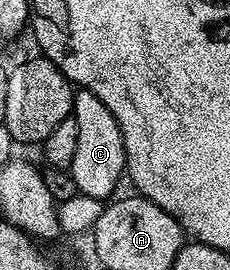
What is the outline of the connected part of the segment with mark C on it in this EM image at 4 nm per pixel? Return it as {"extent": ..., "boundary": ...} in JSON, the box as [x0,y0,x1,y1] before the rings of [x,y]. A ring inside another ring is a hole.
{"extent":[68,90,126,200],"boundary":[[[83,90],[74,94],[71,117],[75,125],[79,125],[79,138],[75,148],[75,161],[71,161],[68,173],[80,194],[92,199],[108,200],[114,194],[112,191],[116,189],[117,182],[126,174],[125,146],[119,121],[115,121],[115,113],[111,113],[111,109],[107,109],[107,105],[103,105],[103,101],[95,97],[95,93]]]}

